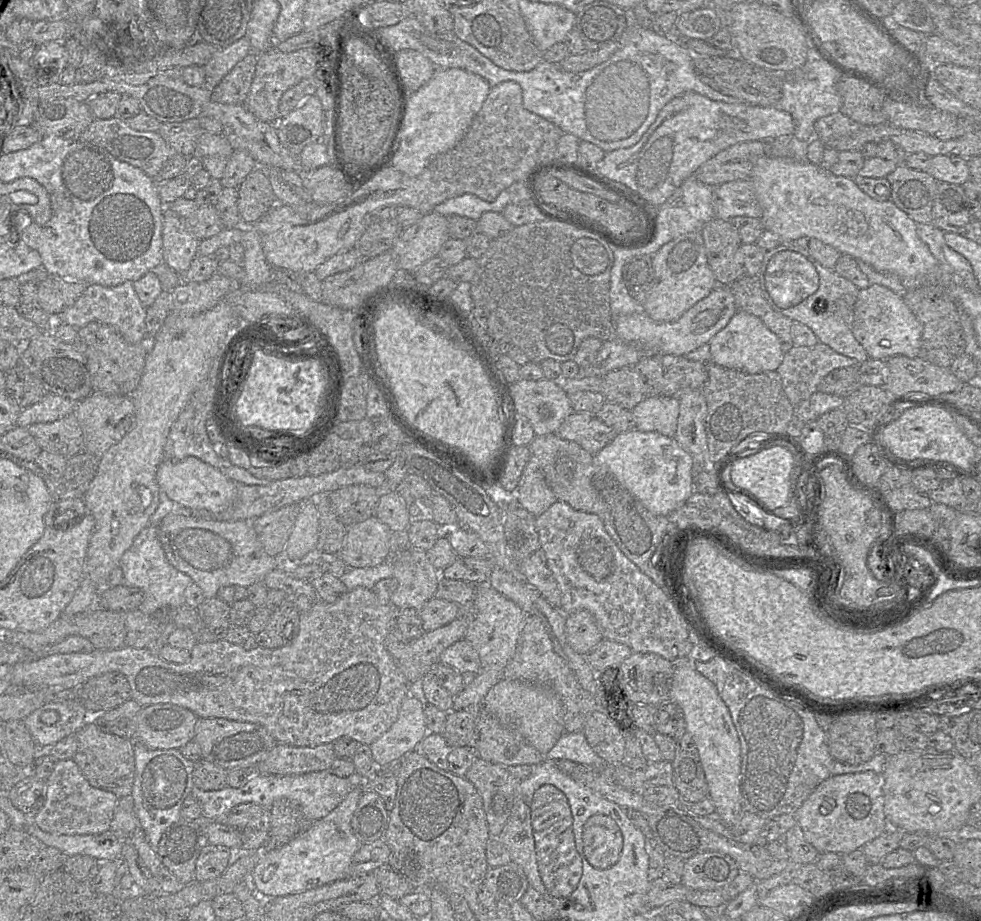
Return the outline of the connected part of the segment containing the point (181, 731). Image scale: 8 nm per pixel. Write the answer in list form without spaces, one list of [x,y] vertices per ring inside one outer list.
[[[172,704],[144,706],[136,716],[134,740],[149,749],[180,749],[194,738],[198,717]]]

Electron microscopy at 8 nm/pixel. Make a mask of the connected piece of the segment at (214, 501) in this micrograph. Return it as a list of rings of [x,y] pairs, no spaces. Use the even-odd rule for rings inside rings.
[[[190,456],[183,460],[164,459],[159,465],[156,479],[160,490],[176,503],[175,511],[209,512],[219,514],[236,498],[236,483],[219,470],[202,460]]]

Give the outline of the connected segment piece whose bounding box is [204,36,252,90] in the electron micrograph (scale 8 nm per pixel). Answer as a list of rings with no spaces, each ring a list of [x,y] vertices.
[[[244,36],[231,45],[218,49],[204,66],[204,86],[213,90],[234,66],[252,51],[250,40]]]

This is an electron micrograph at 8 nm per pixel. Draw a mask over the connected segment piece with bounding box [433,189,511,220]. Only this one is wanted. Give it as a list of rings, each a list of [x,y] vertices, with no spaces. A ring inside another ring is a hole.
[[[507,189],[503,190],[492,202],[487,202],[474,194],[465,193],[439,203],[433,211],[443,216],[460,215],[478,220],[487,211],[502,213],[509,203],[511,201]]]

